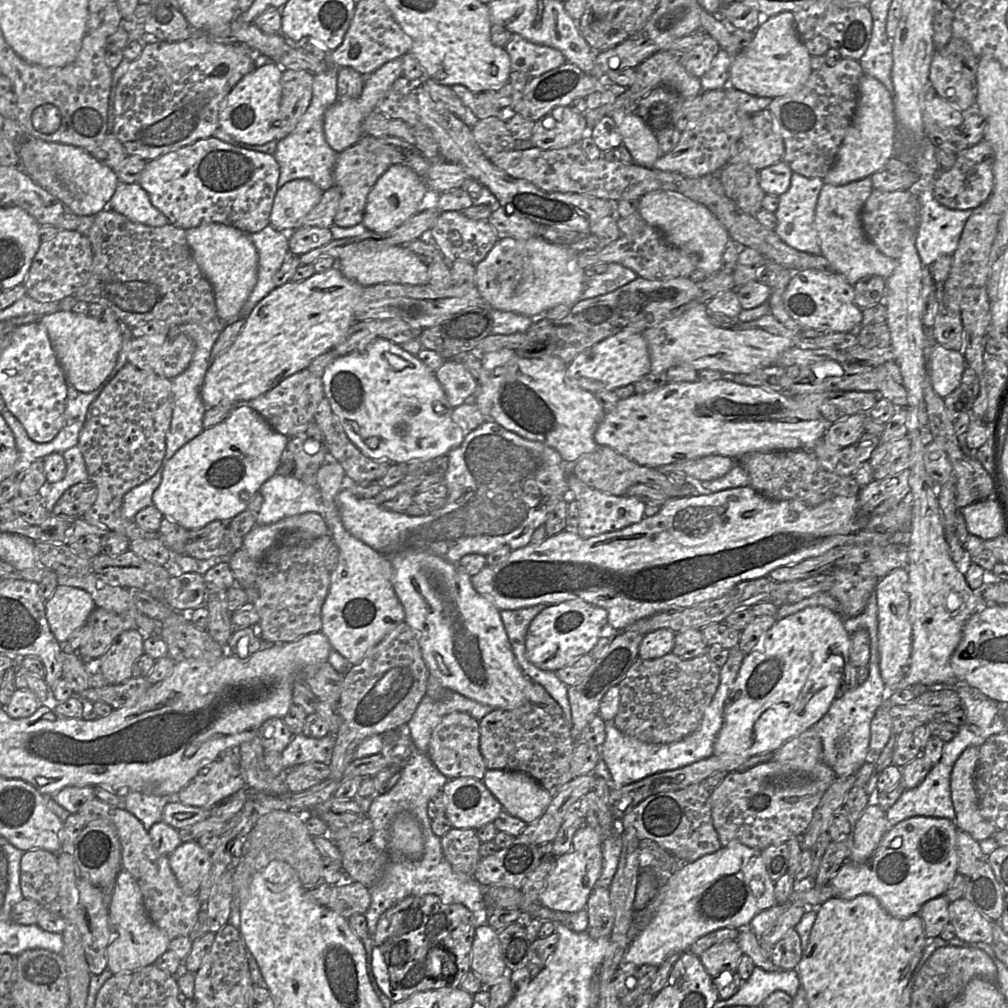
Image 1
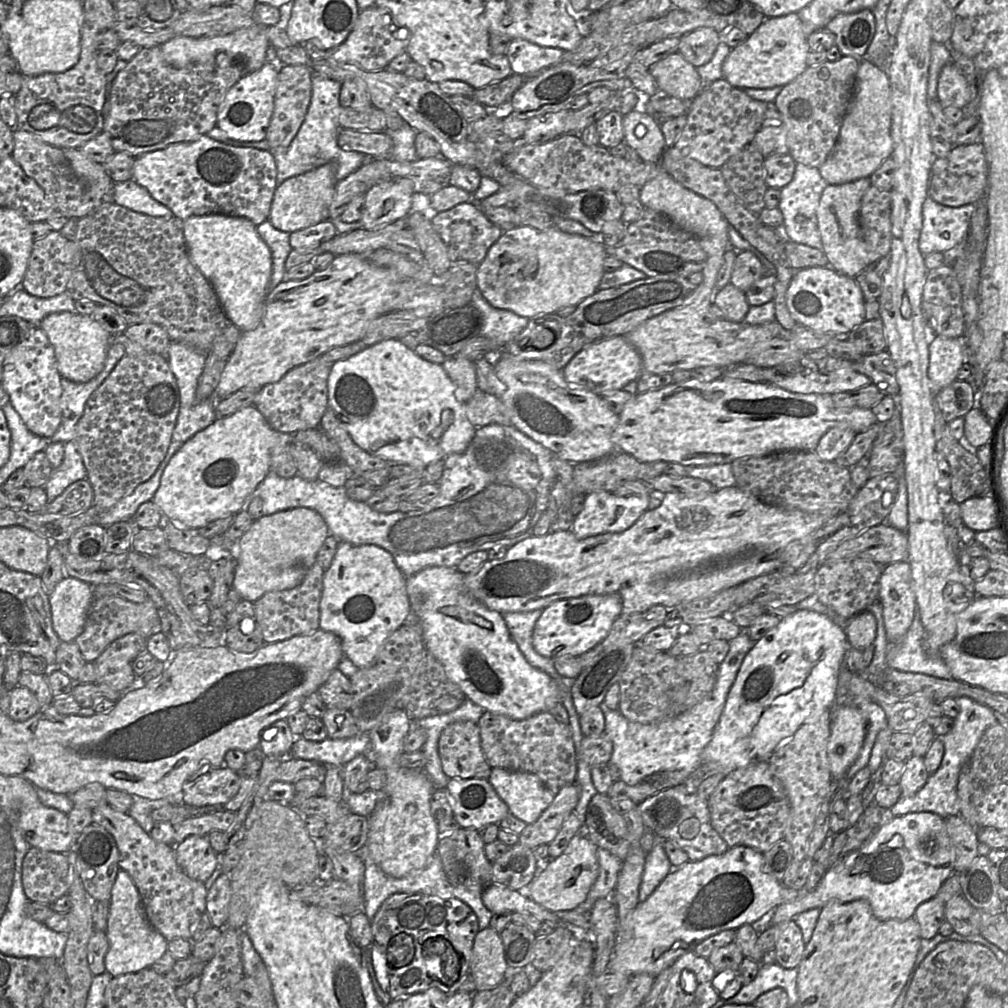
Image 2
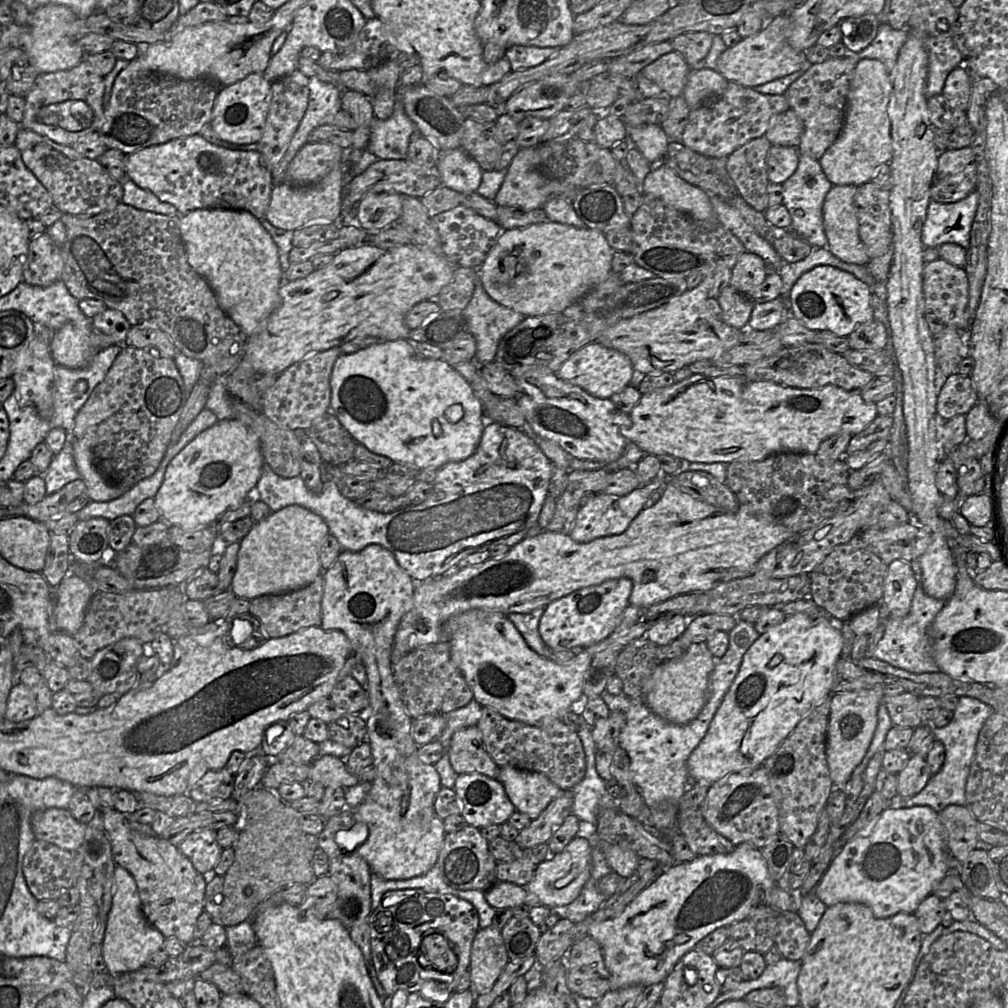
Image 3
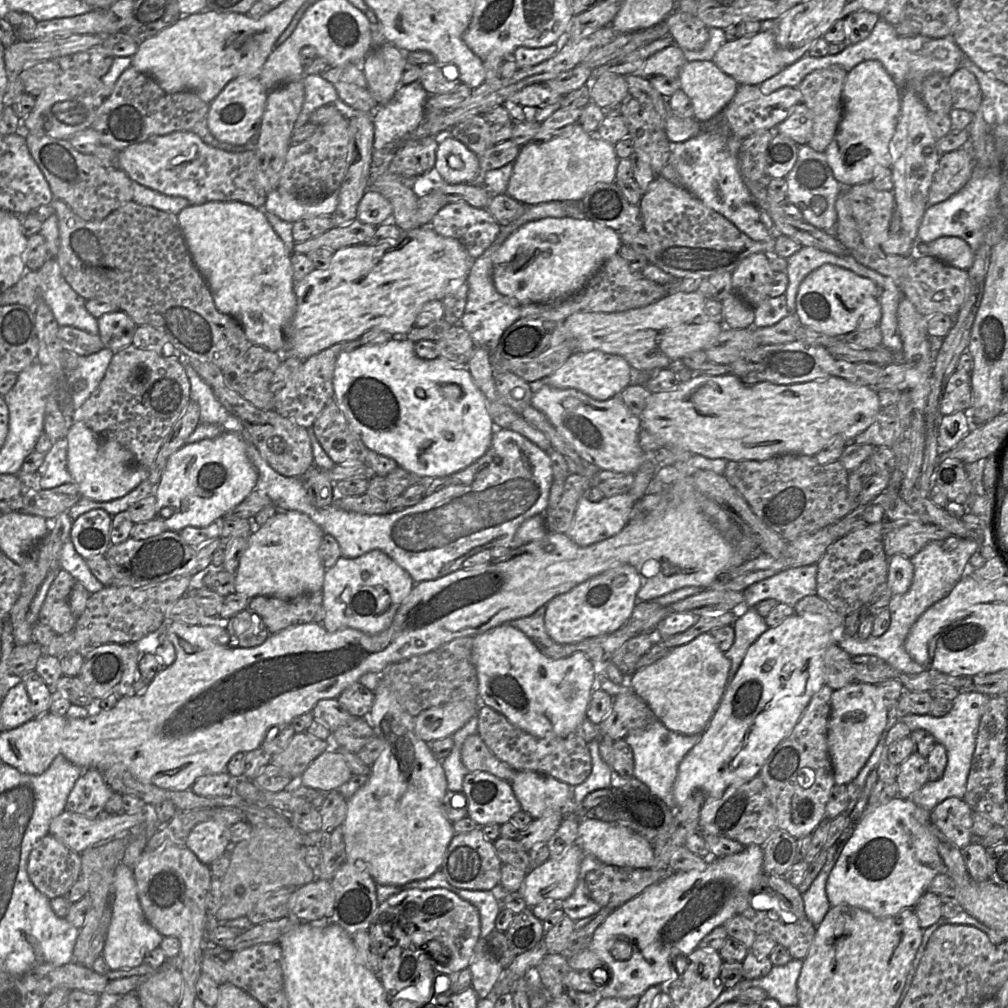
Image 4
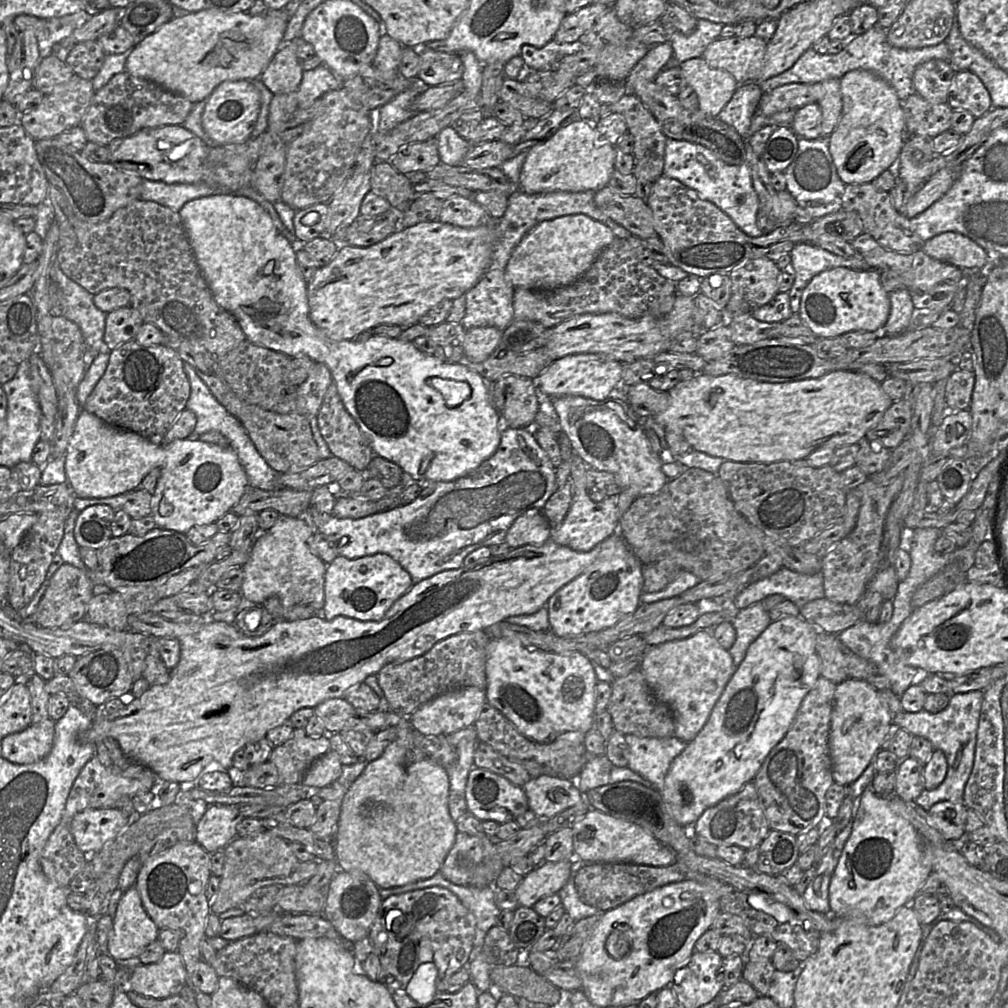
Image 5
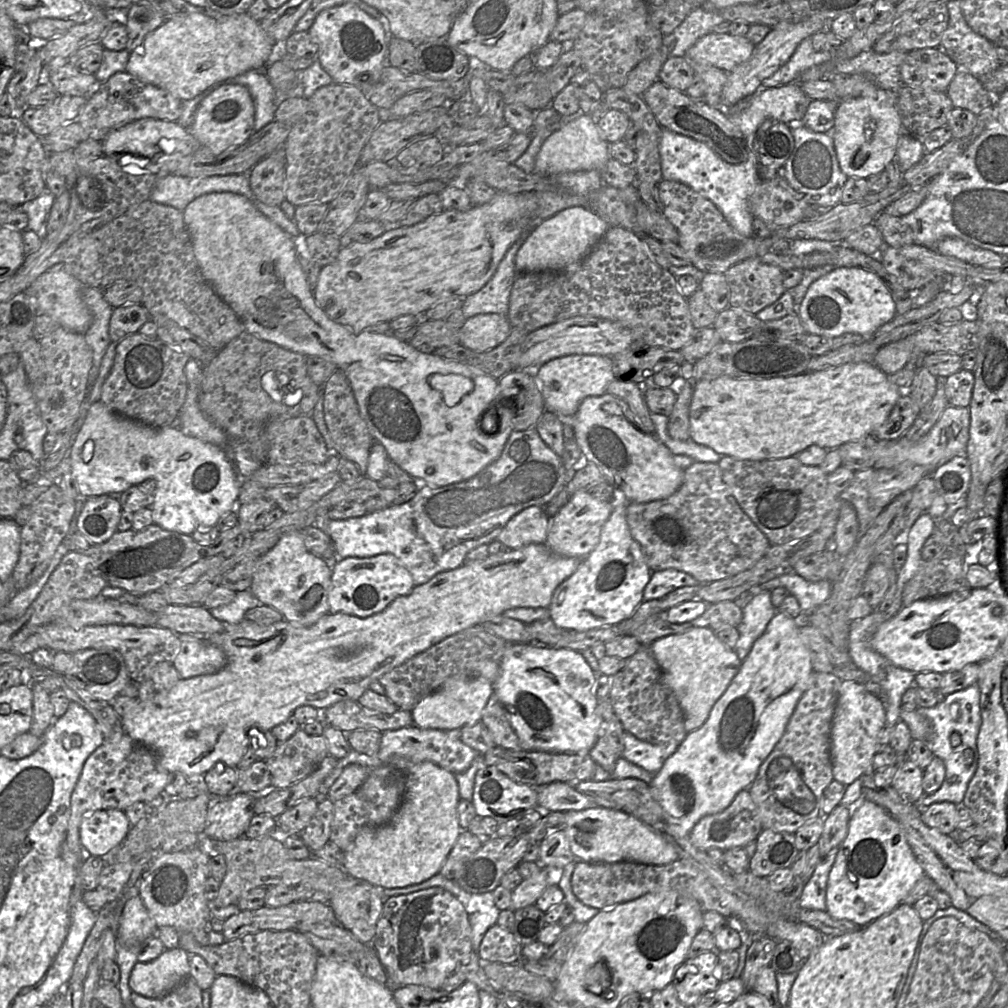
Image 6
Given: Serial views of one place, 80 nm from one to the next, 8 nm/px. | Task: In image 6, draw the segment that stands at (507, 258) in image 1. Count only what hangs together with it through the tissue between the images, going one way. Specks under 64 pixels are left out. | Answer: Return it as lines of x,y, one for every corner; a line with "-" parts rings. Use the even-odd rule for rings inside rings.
575,206
564,209
536,224
526,232
524,242
516,253
515,268
522,272
570,272
577,268
610,226
588,207

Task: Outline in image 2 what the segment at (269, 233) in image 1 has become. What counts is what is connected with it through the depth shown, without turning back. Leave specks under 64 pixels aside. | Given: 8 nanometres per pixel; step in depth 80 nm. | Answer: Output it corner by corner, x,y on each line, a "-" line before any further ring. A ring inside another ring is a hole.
266,220
258,225
257,231
271,251
272,274
269,283
270,291
284,281
284,276
286,273
285,262
292,250
289,243
291,233
277,230
269,220

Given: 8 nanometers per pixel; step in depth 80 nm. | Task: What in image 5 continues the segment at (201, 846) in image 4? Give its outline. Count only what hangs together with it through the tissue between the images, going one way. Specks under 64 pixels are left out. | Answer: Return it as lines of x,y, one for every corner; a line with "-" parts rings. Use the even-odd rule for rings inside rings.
211,805
206,808
204,815
196,826
195,842
209,853
222,850
237,837
237,825
242,819
237,805

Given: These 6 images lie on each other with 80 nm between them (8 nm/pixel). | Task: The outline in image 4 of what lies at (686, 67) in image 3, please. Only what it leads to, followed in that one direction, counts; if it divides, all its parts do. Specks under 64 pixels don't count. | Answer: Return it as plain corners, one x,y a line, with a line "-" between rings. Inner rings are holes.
671,44
651,55
635,75
645,78
658,75
679,78
680,71
686,62
683,50
675,44

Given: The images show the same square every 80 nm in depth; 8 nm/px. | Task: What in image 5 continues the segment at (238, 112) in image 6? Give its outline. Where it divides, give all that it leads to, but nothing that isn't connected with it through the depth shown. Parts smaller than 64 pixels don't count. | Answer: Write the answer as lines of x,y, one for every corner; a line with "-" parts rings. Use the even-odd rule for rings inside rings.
248,80
225,81
205,100
202,126
214,142
225,145
245,143
252,135
260,112
260,94

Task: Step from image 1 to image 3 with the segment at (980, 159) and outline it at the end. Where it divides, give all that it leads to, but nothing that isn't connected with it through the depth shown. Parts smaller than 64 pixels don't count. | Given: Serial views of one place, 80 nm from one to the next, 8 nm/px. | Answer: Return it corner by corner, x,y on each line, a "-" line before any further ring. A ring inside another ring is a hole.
947,149
938,157
931,185
931,200
953,203
967,197
977,186
977,165
973,149

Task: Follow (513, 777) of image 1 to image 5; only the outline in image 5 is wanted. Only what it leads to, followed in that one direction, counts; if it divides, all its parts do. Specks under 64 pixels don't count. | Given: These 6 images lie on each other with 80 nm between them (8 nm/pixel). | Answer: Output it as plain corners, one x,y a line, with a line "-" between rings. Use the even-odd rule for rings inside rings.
541,775
523,785
529,809
540,820
548,820
563,810
579,803
583,794
569,779

